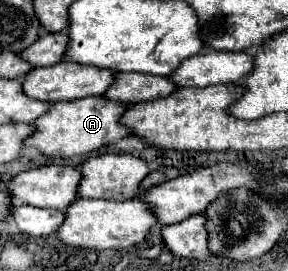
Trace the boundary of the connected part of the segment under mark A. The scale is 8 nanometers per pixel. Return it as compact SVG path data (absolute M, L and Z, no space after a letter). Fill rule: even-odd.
M91 96L91 98L79 98L71 102L55 102L49 106L47 114L35 120L35 132L27 136L25 146L37 148L45 156L61 156L61 158L71 158L79 154L89 154L107 142L119 140L123 136L129 136L129 132L119 126L119 118L123 114L125 104L111 102L101 96Z

